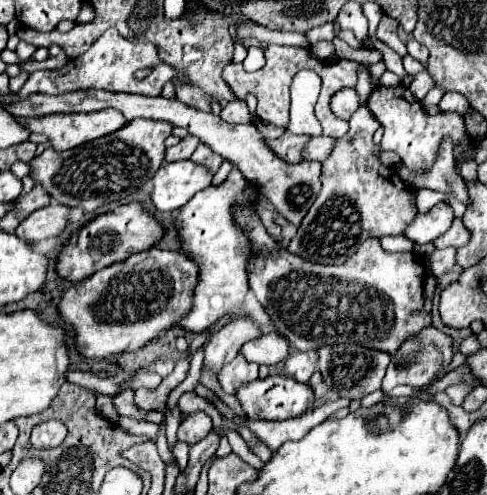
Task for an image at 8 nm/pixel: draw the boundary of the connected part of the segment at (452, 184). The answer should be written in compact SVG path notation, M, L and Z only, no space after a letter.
M444 137L440 143L440 151L438 157L432 165L432 169L428 171L408 171L408 169L400 169L400 177L412 187L412 189L434 189L434 191L442 191L446 195L454 193L458 199L462 199L466 205L470 205L468 201L468 193L466 193L466 185L464 179L458 175L456 167L454 167L454 157L452 157L452 139Z

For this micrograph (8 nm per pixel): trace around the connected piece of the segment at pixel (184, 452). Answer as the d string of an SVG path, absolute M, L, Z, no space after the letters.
M178 441L176 447L174 447L174 457L178 461L180 472L183 472L186 469L186 465L188 465L188 449L190 447L186 443L182 443L182 441Z

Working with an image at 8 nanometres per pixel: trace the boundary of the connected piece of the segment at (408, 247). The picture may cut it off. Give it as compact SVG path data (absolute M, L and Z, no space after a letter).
M404 235L385 236L380 239L382 248L387 252L408 252L413 251L414 244Z

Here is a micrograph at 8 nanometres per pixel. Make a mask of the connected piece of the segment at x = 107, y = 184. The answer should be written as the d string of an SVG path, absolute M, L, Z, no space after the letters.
M134 119L126 129L120 129L118 133L112 133L110 137L100 137L98 141L68 149L68 151L54 151L48 147L40 157L32 159L32 177L36 183L44 185L44 189L50 193L52 199L56 199L60 205L66 207L80 207L88 213L96 211L102 205L124 201L134 191L142 189L158 171L158 167L164 161L164 139L172 133L172 125L166 125L166 121L150 121L150 119Z

